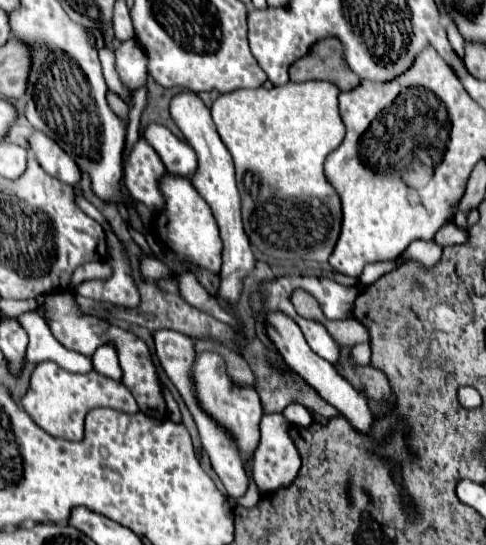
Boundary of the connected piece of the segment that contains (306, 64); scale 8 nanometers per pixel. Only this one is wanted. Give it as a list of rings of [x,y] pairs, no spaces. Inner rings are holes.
[[[337,37],[319,39],[305,57],[291,65],[289,79],[297,83],[325,79],[333,81],[341,91],[349,91],[359,83],[359,77],[345,63],[345,47]]]

